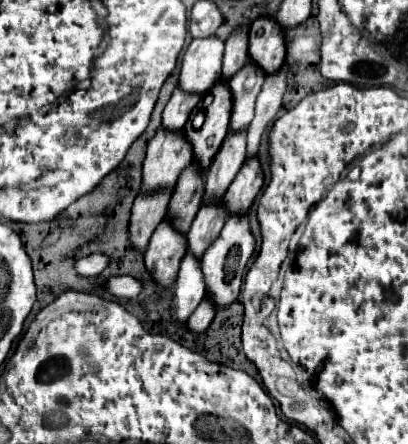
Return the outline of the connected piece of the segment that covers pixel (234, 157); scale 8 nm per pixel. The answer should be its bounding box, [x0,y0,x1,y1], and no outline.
[205,130,247,198]

